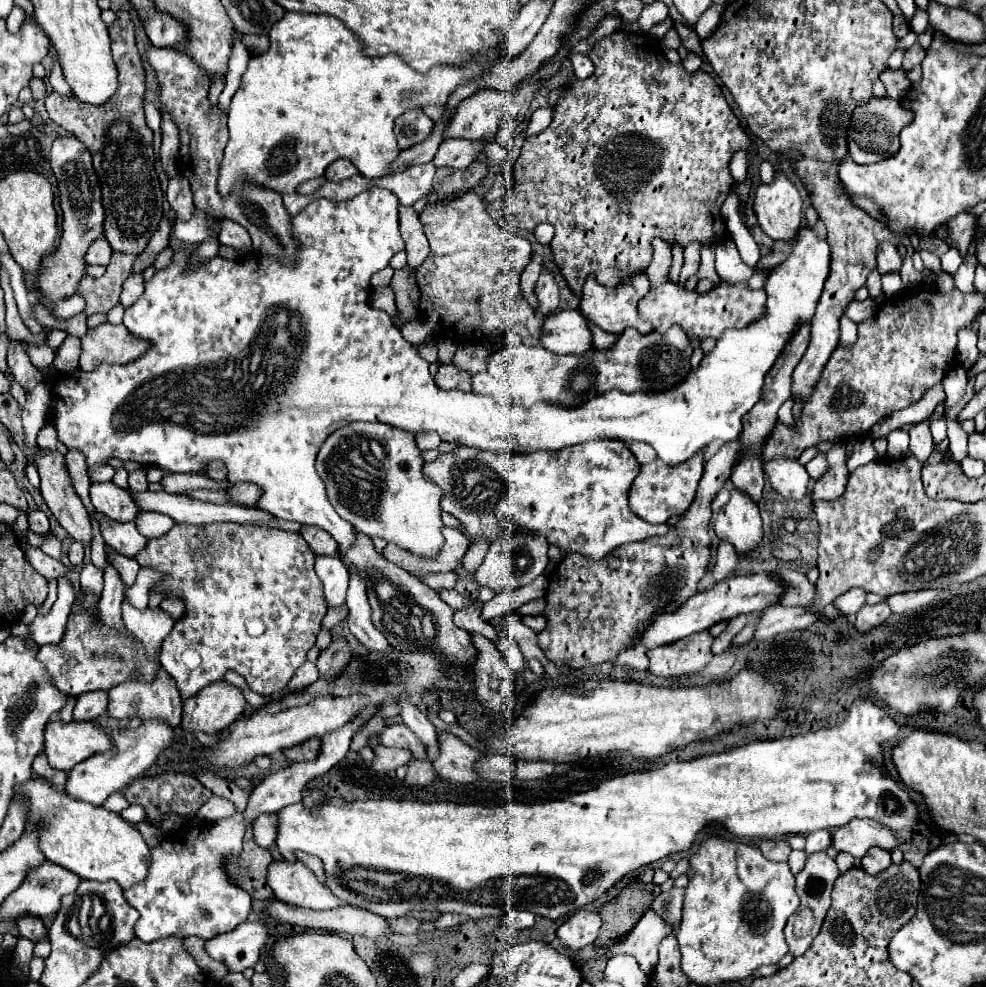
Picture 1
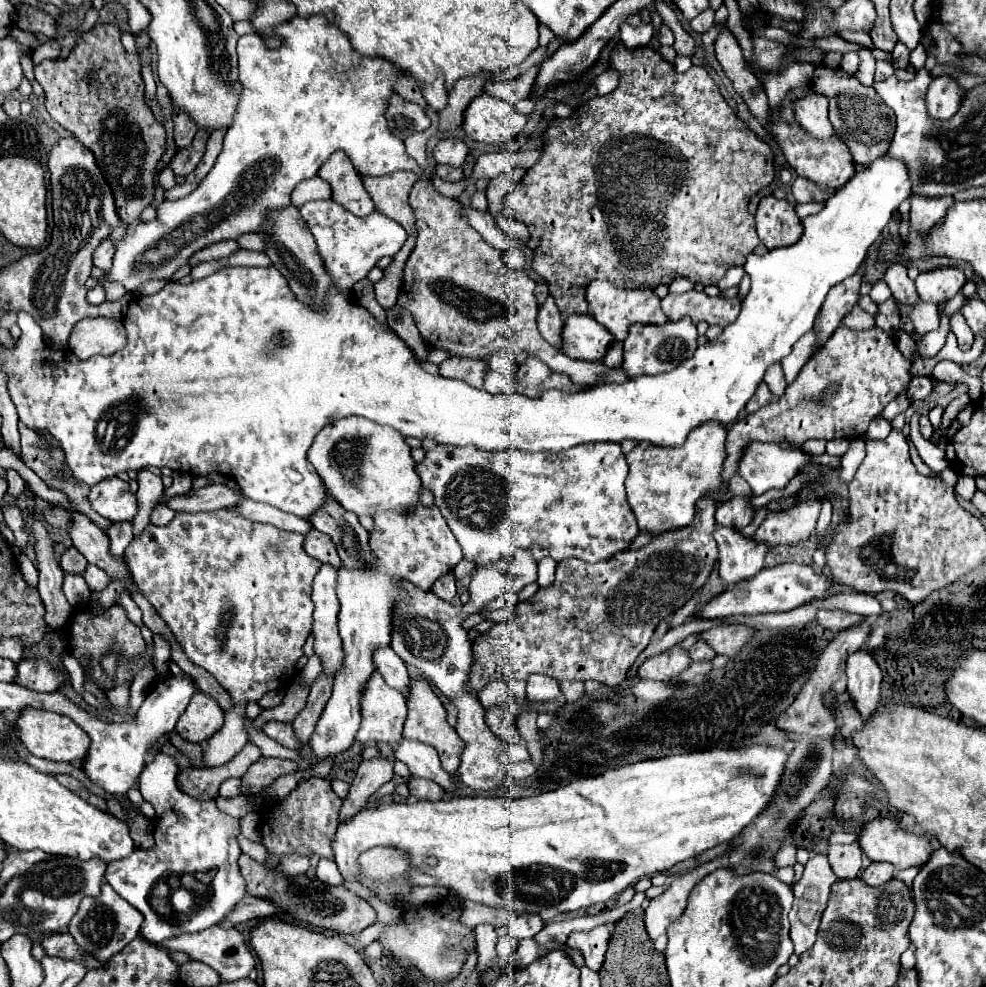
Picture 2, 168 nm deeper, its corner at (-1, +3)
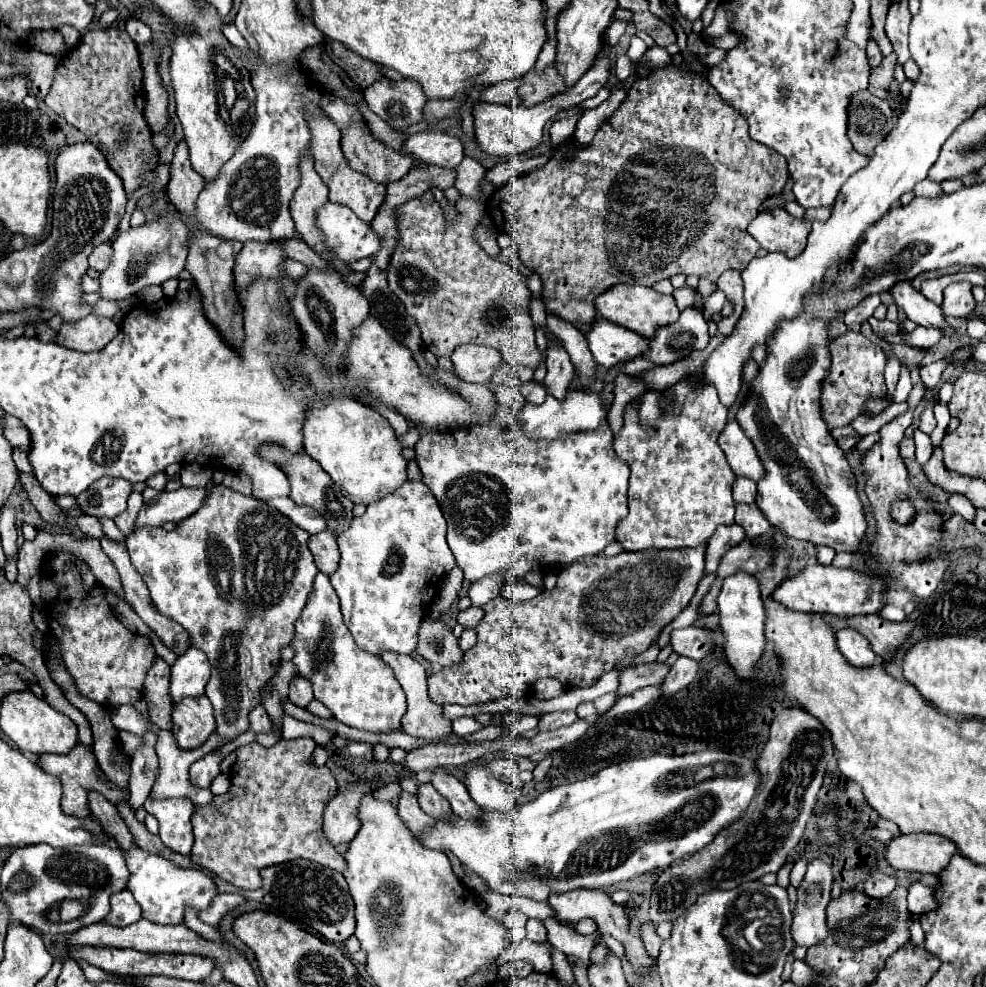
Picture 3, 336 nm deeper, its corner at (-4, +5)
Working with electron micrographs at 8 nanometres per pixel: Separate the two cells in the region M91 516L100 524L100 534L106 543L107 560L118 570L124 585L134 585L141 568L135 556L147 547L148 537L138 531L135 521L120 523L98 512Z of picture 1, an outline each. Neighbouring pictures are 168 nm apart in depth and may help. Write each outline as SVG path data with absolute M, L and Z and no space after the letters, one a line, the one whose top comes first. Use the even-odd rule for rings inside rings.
M98 512L91 516L100 524L100 534L106 545L116 553L135 559L147 547L148 537L138 531L135 521L120 523Z
M108 545L105 546L105 549L107 560L118 570L123 584L126 584L128 587L134 585L138 571L141 568L138 562L133 558L116 553L116 550L110 548Z

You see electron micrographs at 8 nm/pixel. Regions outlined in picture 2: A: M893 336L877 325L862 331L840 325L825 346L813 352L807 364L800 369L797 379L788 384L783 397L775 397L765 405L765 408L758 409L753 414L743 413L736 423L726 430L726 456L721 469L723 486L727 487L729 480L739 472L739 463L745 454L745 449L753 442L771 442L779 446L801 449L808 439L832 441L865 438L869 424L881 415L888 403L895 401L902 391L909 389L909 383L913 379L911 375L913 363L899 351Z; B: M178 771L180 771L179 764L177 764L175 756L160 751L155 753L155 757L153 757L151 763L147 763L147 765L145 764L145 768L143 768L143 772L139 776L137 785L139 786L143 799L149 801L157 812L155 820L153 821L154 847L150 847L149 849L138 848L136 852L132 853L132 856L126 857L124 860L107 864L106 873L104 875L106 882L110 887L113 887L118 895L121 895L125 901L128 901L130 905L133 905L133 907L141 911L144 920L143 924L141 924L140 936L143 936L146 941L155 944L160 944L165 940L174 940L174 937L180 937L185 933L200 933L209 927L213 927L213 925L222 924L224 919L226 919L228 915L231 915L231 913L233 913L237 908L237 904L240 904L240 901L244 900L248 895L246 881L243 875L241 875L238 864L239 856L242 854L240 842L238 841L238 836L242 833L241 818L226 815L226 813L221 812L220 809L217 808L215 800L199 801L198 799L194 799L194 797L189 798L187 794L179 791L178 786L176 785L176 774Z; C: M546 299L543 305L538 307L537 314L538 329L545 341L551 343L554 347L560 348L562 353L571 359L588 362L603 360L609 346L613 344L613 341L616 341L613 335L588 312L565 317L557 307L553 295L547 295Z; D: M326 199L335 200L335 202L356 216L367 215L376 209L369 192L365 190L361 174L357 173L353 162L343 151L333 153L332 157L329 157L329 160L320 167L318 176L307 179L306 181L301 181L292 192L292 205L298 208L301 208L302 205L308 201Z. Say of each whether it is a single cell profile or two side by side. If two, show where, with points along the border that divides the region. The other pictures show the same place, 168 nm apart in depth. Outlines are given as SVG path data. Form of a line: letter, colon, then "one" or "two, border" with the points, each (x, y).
A: one
B: one
C: two, border (565, 317), (559, 333), (560, 348)
D: two, border (317, 176), (320, 176), (329, 185), (332, 198)

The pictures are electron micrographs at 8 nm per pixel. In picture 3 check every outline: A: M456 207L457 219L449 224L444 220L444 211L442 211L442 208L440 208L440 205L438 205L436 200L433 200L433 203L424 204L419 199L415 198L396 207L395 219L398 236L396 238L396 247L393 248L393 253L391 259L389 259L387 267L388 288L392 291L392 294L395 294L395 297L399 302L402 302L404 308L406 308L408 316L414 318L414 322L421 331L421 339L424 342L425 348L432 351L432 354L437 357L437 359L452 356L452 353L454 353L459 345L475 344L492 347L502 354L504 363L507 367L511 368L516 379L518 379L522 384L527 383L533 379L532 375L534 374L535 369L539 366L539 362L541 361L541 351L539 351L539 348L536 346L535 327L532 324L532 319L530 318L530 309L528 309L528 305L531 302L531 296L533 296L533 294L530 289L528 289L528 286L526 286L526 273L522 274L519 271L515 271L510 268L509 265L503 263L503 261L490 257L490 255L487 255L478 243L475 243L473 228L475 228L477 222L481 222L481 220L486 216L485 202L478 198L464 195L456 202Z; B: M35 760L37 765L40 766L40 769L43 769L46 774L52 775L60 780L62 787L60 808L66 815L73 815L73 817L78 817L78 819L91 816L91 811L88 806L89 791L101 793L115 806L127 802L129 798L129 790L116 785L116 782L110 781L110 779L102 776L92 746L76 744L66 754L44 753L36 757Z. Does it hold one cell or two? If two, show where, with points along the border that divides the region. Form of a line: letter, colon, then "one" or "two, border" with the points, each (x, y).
A: one
B: one

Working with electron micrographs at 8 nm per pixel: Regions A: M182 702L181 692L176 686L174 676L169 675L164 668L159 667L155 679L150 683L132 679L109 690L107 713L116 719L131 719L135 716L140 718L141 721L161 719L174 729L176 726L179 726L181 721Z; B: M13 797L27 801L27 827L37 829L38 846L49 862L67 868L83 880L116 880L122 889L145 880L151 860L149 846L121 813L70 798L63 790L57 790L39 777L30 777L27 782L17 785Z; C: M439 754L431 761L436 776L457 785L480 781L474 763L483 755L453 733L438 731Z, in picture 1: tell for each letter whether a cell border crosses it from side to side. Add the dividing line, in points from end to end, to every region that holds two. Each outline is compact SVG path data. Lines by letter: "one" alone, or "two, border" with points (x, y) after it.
A: one
B: one
C: one

